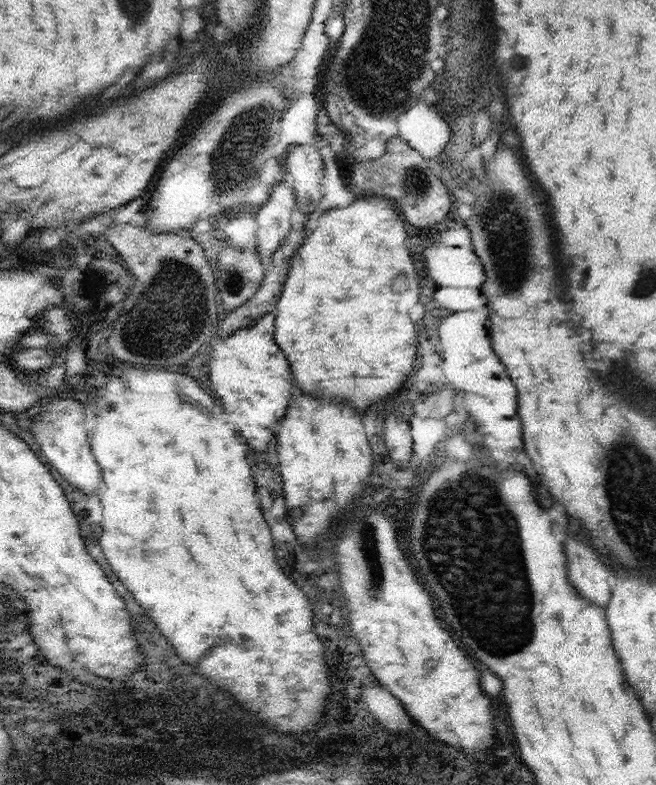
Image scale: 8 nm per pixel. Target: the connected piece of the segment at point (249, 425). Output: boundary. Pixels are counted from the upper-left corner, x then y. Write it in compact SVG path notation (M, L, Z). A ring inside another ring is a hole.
M263 314L259 320L223 336L213 338L213 344L209 346L213 350L209 360L209 382L217 398L223 402L223 410L227 414L227 422L245 438L247 446L255 452L263 452L273 436L273 424L283 416L287 408L287 400L291 396L291 378L287 368L287 358L283 358L283 352L279 352L279 346L275 344L275 314Z

